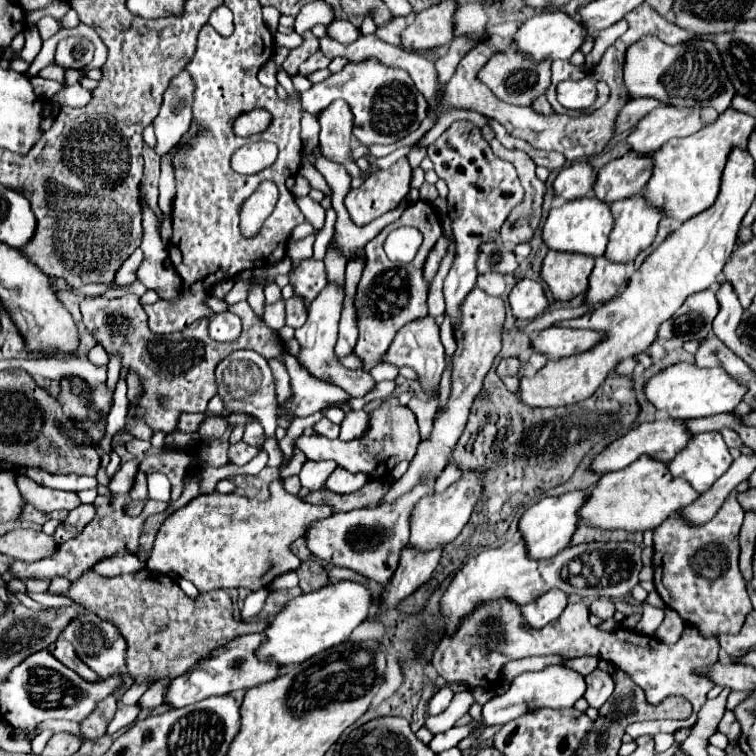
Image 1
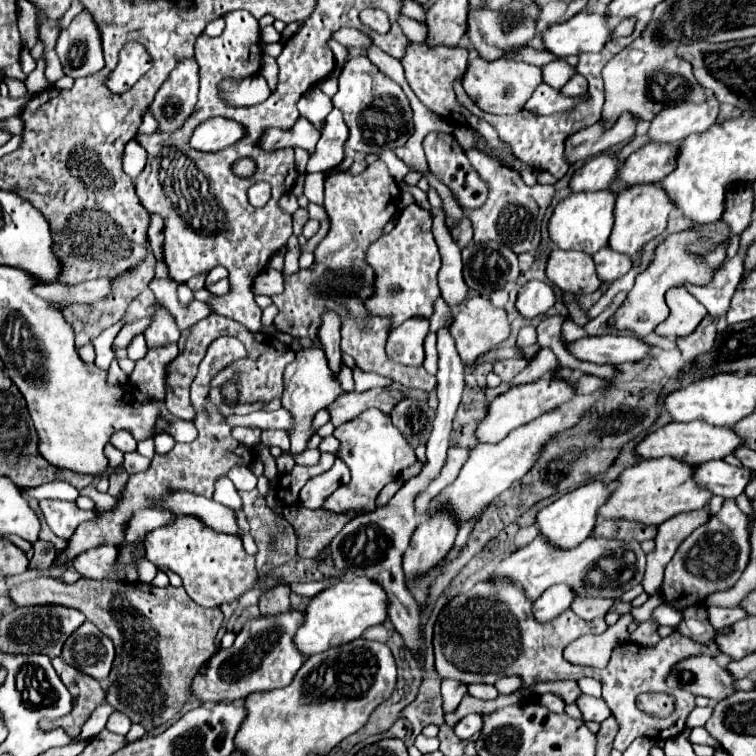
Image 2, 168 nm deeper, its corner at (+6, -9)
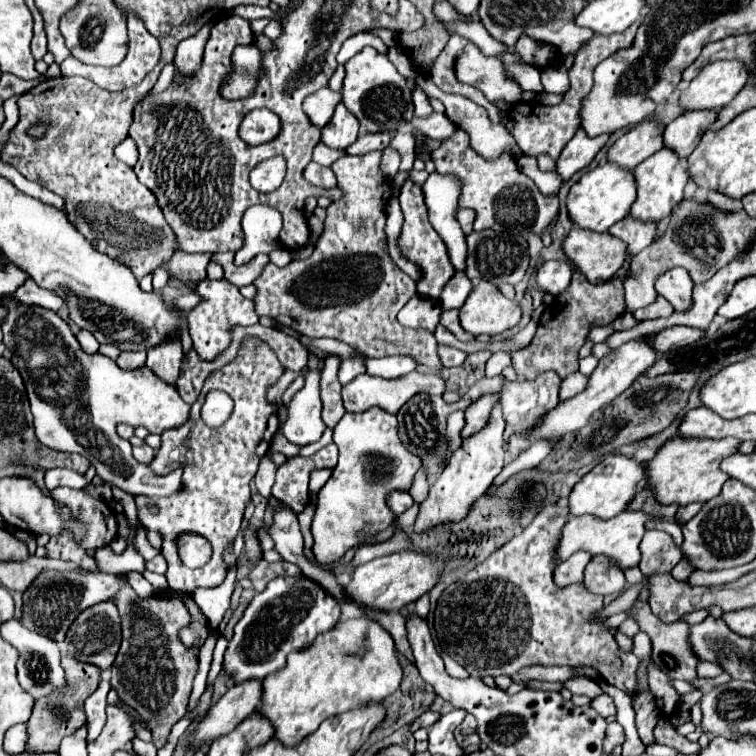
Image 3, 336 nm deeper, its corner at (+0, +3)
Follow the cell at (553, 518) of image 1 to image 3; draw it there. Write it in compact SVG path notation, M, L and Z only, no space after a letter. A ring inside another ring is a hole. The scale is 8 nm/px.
M607 456L603 462L599 462L591 472L587 472L571 490L569 494L569 514L571 516L585 516L591 514L599 520L607 520L617 516L625 510L629 500L635 496L637 484L645 478L645 466L625 458L625 456Z

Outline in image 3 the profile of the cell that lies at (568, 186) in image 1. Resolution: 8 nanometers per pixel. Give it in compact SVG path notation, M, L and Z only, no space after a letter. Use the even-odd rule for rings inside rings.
M645 120L637 128L631 128L625 132L609 150L607 150L607 162L615 162L625 170L633 170L639 162L655 154L663 148L663 128L653 122Z

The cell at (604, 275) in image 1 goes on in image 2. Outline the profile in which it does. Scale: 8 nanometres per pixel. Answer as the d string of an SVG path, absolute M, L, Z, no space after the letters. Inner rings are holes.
M609 246L601 248L601 252L595 252L593 260L595 260L595 266L597 266L597 274L601 276L603 282L613 282L615 278L625 276L633 266L631 256L615 252Z

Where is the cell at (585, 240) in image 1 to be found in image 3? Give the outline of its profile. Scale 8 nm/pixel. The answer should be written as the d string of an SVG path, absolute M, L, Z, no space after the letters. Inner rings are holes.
M613 162L599 164L597 168L585 172L577 184L571 186L567 196L567 210L573 224L585 230L593 232L607 232L611 224L617 224L623 220L623 216L629 214L631 204L635 202L635 182L633 174L619 168Z

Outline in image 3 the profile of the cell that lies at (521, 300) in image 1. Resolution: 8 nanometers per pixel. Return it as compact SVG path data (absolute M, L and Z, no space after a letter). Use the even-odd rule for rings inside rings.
M543 262L537 270L535 282L543 292L557 296L559 292L567 290L571 282L571 266L569 262Z

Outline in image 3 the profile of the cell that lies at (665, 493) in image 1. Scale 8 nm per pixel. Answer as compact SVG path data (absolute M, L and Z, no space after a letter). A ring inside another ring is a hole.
M671 438L667 440L653 460L647 462L647 476L641 486L647 486L659 504L687 506L691 502L707 502L721 492L727 474L719 470L719 462L737 452L741 442L735 438Z

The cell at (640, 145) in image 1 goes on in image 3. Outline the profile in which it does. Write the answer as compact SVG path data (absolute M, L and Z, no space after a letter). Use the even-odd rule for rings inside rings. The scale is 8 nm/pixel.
M717 60L707 64L691 84L681 90L679 106L689 110L721 110L745 86L747 70L737 60Z

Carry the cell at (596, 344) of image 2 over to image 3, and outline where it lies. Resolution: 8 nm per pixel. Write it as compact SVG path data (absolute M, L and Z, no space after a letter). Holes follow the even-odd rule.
M689 326L665 328L661 332L655 332L655 350L657 352L669 352L675 348L683 348L687 344L697 342L701 336L705 336L705 332L701 332L697 328L689 328Z

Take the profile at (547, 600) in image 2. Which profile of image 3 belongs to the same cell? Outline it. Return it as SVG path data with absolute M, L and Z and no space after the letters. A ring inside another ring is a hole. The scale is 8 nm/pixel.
M575 552L569 560L565 560L563 564L559 564L555 568L555 584L559 588L571 586L571 584L579 584L583 580L583 572L587 562L591 560L591 556L587 552Z

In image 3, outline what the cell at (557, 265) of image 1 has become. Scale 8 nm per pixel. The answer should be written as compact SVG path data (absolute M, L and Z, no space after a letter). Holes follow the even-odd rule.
M573 228L565 242L563 252L567 260L587 276L591 284L603 284L615 276L627 258L625 244L615 236Z

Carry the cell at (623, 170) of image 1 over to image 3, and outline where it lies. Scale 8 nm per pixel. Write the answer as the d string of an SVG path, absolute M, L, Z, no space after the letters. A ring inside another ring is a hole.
M685 112L675 118L663 130L663 146L675 150L675 154L685 160L699 144L703 132L715 120L715 112Z

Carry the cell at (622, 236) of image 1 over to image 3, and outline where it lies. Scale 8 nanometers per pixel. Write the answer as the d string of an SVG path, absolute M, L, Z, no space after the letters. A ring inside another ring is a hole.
M661 148L653 156L645 158L639 166L633 168L635 184L637 184L637 200L631 206L631 218L643 220L643 222L661 222L673 212L673 206L677 206L683 200L683 188L689 180L685 164L675 156L675 152Z

